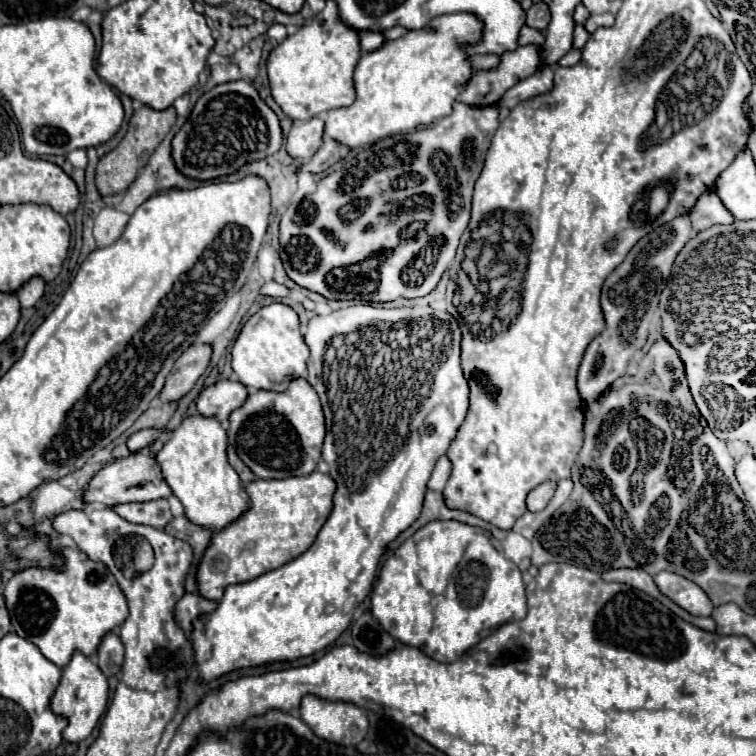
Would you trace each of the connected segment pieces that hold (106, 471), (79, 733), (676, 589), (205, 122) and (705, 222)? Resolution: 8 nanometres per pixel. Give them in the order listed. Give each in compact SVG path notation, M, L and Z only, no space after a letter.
M132 453L130 457L124 459L114 459L112 463L104 465L100 471L94 473L94 477L86 483L82 497L88 505L92 503L100 503L106 507L116 507L122 503L144 503L144 501L152 501L152 499L160 499L160 497L170 497L172 491L166 485L160 467L156 463L154 457L146 455L146 453Z
M74 653L70 663L62 669L62 679L56 687L56 693L54 693L52 701L50 701L50 709L56 715L60 715L68 721L66 729L62 731L62 737L66 741L72 741L72 743L86 739L92 733L92 729L96 727L102 713L106 711L106 707L108 707L108 681L106 681L106 675L88 657L84 657L82 653Z
M660 571L654 577L658 589L672 599L674 603L678 603L682 609L686 609L690 615L700 615L700 617L708 617L712 613L712 603L708 599L708 595L690 579L676 575L672 571Z
M230 81L206 91L194 105L188 121L172 139L172 161L176 169L196 181L212 181L234 175L240 167L252 161L262 161L274 155L282 145L282 129L274 111L258 97L258 91L248 81Z
M708 191L698 199L698 203L690 211L690 219L692 219L694 229L708 229L716 223L732 223L734 221L734 217L722 205L722 201L718 199L718 195L714 191Z

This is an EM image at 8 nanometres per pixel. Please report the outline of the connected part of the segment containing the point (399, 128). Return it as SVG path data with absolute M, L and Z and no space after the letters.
M454 13L454 15L440 15L430 21L430 29L426 31L408 31L406 37L396 41L386 41L380 49L366 53L360 57L354 69L354 89L356 101L350 107L332 109L326 113L324 137L334 139L342 147L358 149L370 143L376 143L384 137L396 133L410 133L418 125L430 125L446 115L450 115L456 95L462 91L466 81L472 77L472 67L466 61L466 53L462 51L462 43L478 41L482 33L482 23L476 15L470 13Z

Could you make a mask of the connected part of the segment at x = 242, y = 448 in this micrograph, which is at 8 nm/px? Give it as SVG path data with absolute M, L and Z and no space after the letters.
M292 379L284 393L252 391L246 403L232 411L228 429L230 445L258 479L310 475L320 459L324 435L326 427L320 399L304 379Z

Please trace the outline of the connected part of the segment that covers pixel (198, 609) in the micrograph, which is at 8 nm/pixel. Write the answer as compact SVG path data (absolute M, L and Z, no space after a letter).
M186 593L174 607L174 619L176 619L178 627L182 627L184 633L190 633L192 631L192 621L198 615L210 613L214 609L216 609L214 601L204 599L200 595L194 595L194 593Z

